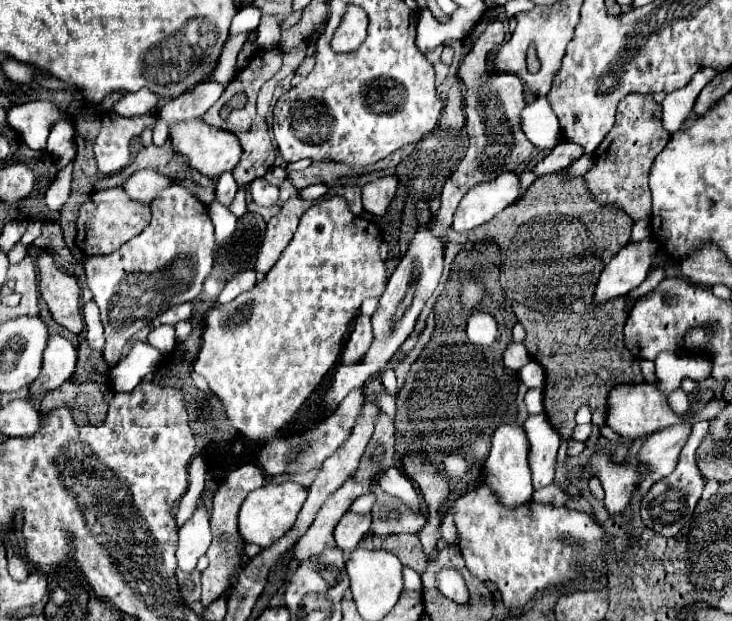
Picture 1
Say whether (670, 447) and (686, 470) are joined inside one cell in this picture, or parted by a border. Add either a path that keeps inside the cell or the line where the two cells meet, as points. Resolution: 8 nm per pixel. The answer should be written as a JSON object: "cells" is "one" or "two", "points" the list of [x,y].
{"cells":"two","points":[[644,495],[658,480],[673,474],[682,448],[691,434],[693,423]]}

